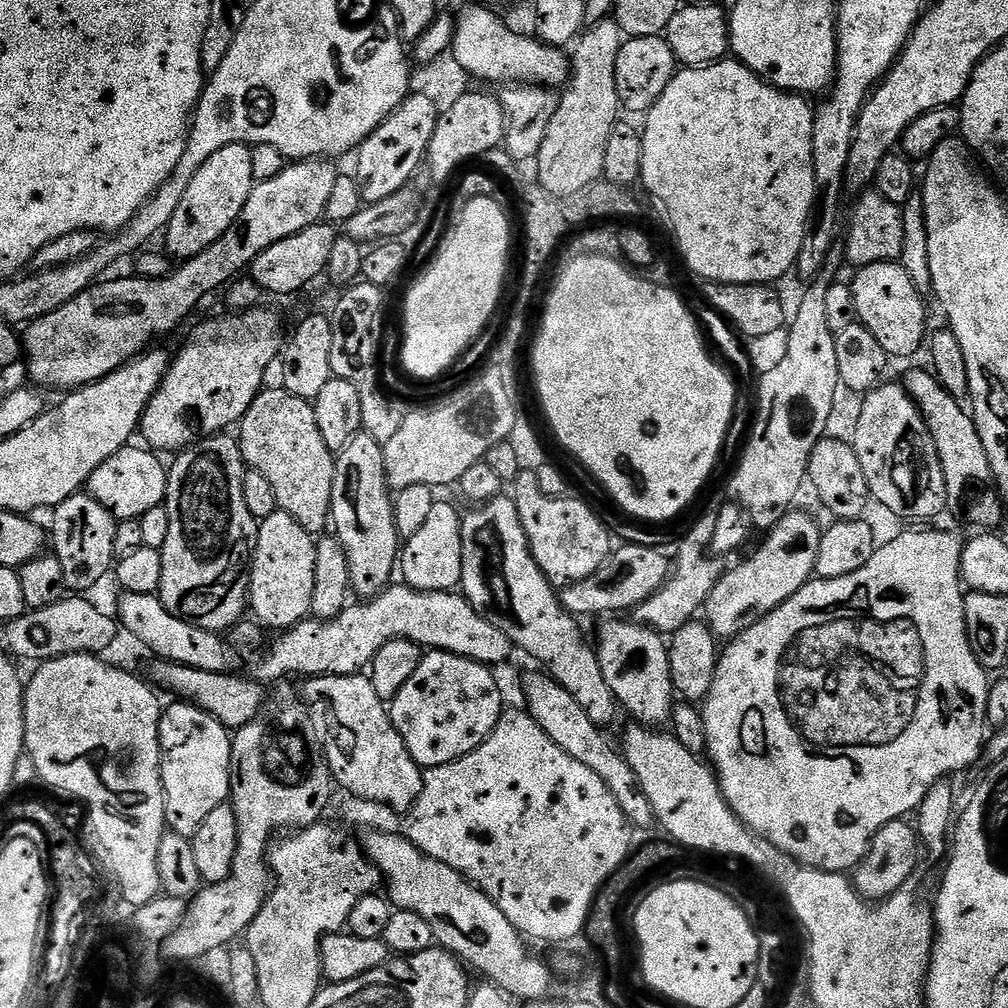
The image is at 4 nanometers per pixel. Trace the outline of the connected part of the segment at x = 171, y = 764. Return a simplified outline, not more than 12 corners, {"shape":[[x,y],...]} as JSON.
{"shape":[[187,702],[160,714],[167,831],[232,795],[233,733]]}

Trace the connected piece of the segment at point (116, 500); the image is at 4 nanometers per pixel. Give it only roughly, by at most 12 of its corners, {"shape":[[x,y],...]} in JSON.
{"shape":[[129,446],[88,479],[87,495],[117,521],[165,503],[168,468]]}

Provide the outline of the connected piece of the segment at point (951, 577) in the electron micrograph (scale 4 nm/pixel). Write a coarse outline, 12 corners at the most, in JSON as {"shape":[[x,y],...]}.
{"shape":[[905,530],[727,641],[707,759],[851,873],[985,751],[962,540]]}

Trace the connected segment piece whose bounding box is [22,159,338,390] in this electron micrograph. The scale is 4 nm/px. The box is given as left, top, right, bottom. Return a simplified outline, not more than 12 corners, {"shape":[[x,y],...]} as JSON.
{"shape":[[298,160],[160,280],[96,282],[22,336],[29,381],[83,388],[324,216]]}

